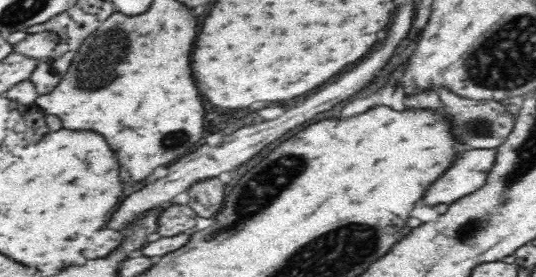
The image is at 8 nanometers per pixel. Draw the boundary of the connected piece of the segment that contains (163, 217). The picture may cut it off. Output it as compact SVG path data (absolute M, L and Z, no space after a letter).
M171 204L167 206L162 211L162 214L158 215L156 237L173 237L183 233L185 229L195 228L197 216L197 213L187 204Z

